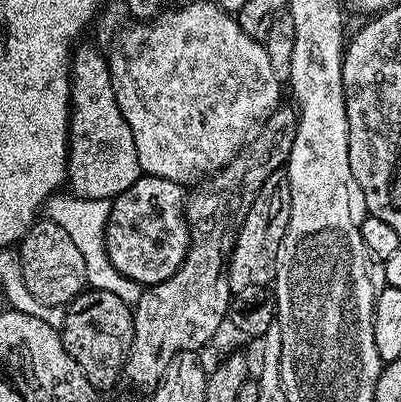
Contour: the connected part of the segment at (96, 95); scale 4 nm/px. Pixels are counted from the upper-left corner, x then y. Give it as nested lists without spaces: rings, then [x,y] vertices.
[[[96,46],[80,47],[71,55],[67,187],[79,197],[112,201],[119,193],[131,189],[143,172],[139,165],[139,153],[135,149],[135,137],[131,137],[131,125],[127,125],[115,101],[108,58],[104,54],[100,55]]]

